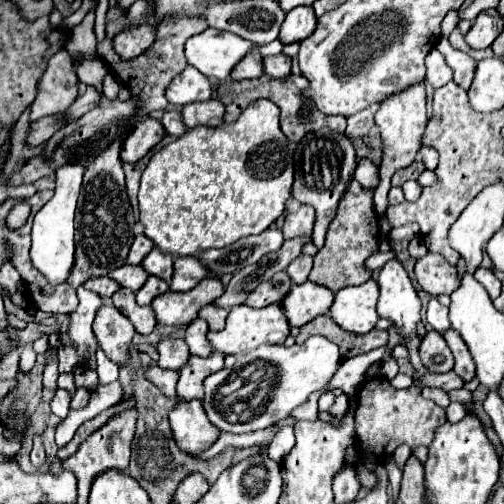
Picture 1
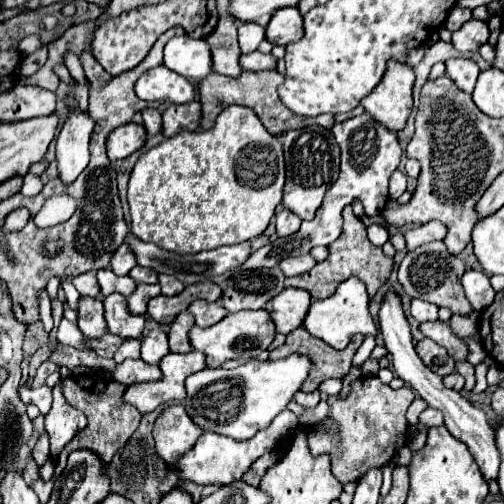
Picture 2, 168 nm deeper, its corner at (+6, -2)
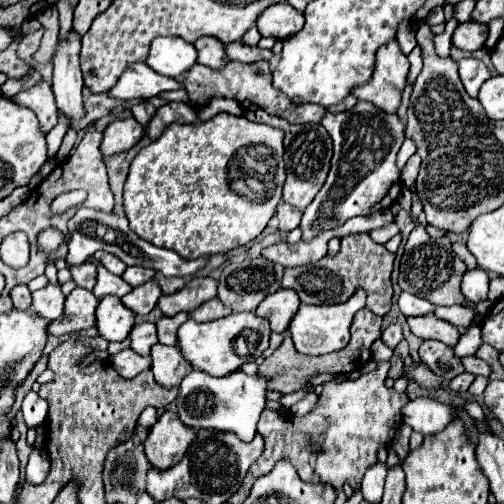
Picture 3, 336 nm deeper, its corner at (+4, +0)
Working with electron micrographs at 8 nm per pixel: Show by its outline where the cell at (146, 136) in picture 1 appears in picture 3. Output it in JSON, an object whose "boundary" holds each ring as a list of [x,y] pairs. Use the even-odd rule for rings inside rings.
{"boundary":[[[114,120],[106,130],[104,130],[104,140],[100,144],[104,156],[114,156],[120,152],[130,150],[138,140],[144,136],[144,128],[134,120]]]}

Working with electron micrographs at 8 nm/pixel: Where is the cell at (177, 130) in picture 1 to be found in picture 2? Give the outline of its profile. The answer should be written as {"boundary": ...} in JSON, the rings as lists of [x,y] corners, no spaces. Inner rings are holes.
{"boundary":[[[146,108],[142,112],[142,118],[144,118],[144,128],[148,132],[148,136],[154,136],[160,132],[162,124],[160,124],[160,112],[154,110],[154,108]]]}

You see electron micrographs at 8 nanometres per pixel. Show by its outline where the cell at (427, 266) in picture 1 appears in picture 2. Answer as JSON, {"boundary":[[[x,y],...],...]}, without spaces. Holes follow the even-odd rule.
{"boundary":[[[428,242],[428,244],[422,244],[422,246],[410,250],[404,256],[404,260],[398,268],[398,280],[410,298],[420,298],[420,300],[432,302],[436,306],[446,306],[452,310],[452,314],[468,316],[468,314],[472,314],[472,306],[464,296],[464,288],[460,286],[460,278],[462,278],[464,270],[466,270],[466,262],[460,260],[458,256],[448,254],[444,242]]]}

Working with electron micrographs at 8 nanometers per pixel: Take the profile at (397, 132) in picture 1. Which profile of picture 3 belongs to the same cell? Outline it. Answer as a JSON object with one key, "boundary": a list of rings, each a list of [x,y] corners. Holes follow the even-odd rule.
{"boundary":[[[397,40],[378,48],[376,68],[372,80],[360,88],[354,88],[358,100],[368,100],[384,112],[396,114],[402,102],[402,92],[408,84],[408,58],[400,52]]]}

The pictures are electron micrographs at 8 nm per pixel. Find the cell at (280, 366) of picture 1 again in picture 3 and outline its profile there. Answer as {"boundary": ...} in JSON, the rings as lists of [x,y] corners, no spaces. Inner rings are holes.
{"boundary":[[[194,370],[190,372],[182,384],[178,394],[178,416],[190,428],[206,428],[218,432],[234,432],[240,440],[250,442],[256,436],[256,424],[260,420],[262,410],[266,408],[266,390],[268,378],[262,374],[246,374],[242,370],[230,372],[222,378],[208,376],[206,372]]]}

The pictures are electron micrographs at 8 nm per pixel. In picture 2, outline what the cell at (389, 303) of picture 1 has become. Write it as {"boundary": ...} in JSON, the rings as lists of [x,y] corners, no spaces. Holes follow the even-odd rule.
{"boundary":[[[390,292],[386,296],[386,302],[380,308],[380,332],[386,340],[386,348],[392,354],[392,368],[396,372],[398,378],[402,378],[408,386],[414,388],[414,392],[424,398],[428,402],[428,406],[440,410],[444,414],[444,426],[448,428],[448,432],[452,432],[460,442],[464,442],[470,450],[470,454],[474,456],[480,472],[484,474],[484,480],[496,480],[498,478],[498,468],[500,468],[500,452],[496,450],[496,440],[494,440],[494,430],[490,428],[484,412],[480,408],[476,408],[466,398],[462,398],[456,390],[450,390],[442,384],[442,378],[438,374],[434,374],[416,354],[414,344],[412,344],[412,334],[410,334],[410,326],[406,322],[404,310],[402,310],[402,302],[400,298]]]}

